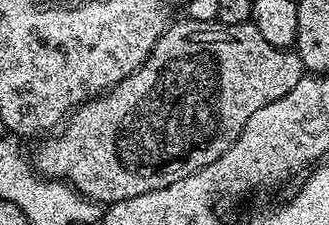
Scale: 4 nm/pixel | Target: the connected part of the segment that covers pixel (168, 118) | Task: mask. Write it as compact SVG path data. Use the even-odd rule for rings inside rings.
M181 18L177 24L169 23L137 72L122 78L103 96L81 104L59 131L37 143L41 144L36 148L34 167L40 175L72 185L75 192L101 206L162 190L226 154L254 113L290 94L305 75L306 69L295 50L270 46L251 22L222 24Z

